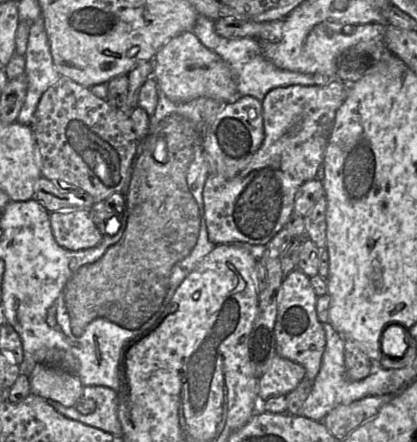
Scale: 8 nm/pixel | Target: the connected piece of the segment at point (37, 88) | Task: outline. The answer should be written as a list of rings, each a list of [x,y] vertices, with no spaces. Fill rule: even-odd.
[[[42,17],[31,25],[24,56],[27,93],[16,122],[30,125],[43,93],[61,77],[53,63]]]

